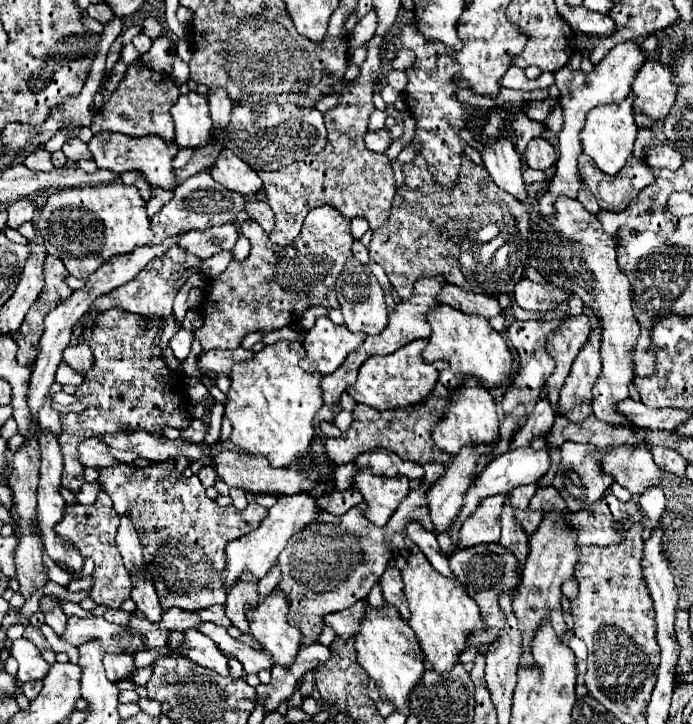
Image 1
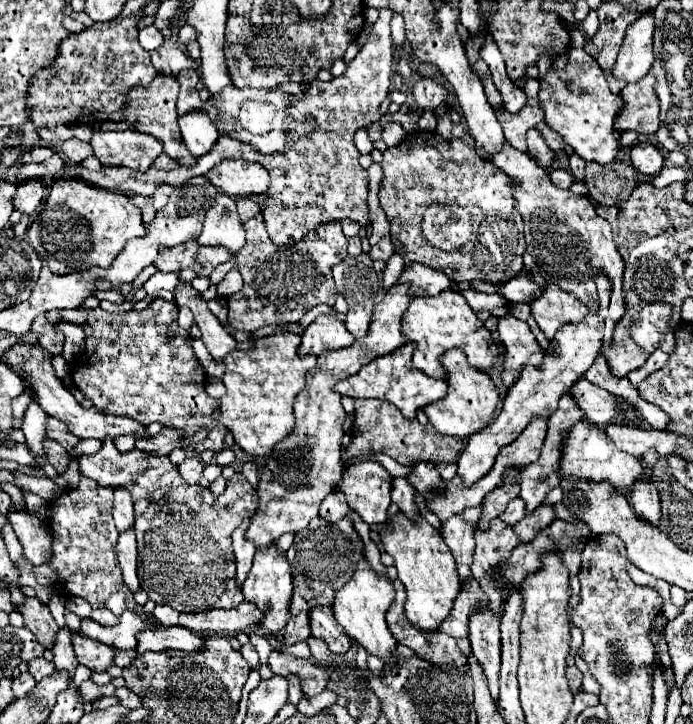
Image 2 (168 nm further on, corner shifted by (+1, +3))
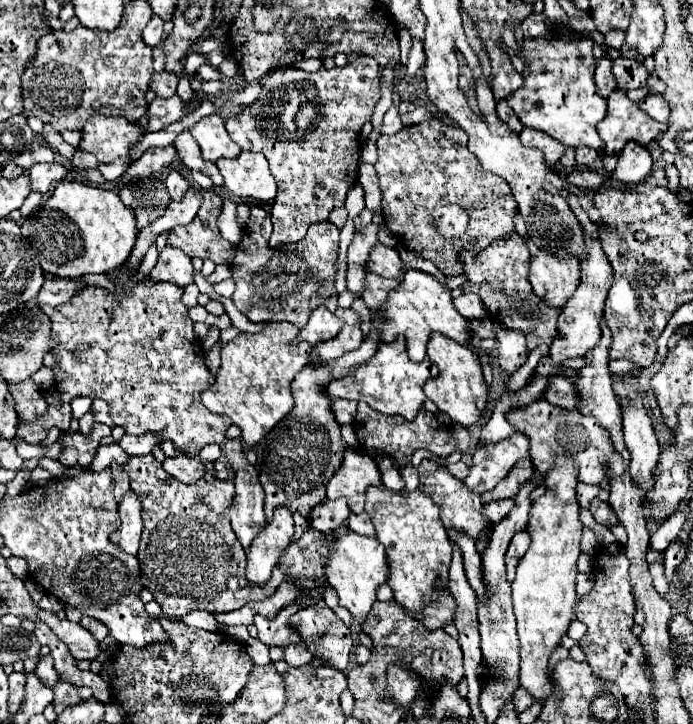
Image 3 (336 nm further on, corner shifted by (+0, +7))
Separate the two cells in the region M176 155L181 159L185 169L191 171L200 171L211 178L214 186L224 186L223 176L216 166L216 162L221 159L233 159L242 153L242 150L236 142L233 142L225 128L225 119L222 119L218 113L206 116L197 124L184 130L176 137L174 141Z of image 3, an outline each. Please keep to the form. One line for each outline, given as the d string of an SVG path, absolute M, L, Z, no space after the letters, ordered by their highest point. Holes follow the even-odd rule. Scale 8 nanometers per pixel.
M218 113L200 119L190 127L189 132L199 144L202 158L207 162L233 159L242 153L240 146L230 139L225 128L225 119Z
M189 130L180 132L173 146L185 169L189 170L189 172L200 171L203 174L207 174L214 186L224 186L222 173L218 170L216 163L207 162L202 158L199 144L196 143Z

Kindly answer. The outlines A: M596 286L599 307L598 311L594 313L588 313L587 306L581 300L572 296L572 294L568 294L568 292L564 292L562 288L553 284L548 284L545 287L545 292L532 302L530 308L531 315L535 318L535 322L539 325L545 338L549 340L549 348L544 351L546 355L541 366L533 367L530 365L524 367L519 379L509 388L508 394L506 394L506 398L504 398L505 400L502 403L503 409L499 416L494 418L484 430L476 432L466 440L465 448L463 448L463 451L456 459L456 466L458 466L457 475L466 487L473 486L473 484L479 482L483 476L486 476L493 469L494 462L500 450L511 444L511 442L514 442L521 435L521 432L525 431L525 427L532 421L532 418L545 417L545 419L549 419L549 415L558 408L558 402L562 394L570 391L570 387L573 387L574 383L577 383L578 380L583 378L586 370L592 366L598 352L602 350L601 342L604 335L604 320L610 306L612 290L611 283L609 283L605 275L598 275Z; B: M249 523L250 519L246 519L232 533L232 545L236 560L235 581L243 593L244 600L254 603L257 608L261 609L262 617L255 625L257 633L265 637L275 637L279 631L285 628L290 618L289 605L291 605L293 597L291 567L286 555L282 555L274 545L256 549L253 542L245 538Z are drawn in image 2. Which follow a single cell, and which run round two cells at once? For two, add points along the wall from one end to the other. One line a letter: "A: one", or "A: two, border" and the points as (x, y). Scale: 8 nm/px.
A: two, border (588, 313), (578, 322), (566, 322), (554, 336), (554, 354), (546, 355)
B: two, border (256, 549), (252, 557), (250, 570), (240, 589)

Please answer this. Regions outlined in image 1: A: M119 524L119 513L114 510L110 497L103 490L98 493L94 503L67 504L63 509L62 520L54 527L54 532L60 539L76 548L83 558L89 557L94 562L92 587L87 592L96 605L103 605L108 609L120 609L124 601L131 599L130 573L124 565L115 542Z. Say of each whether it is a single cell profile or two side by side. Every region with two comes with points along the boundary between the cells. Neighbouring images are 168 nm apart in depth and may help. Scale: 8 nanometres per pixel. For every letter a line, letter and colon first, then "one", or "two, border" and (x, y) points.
A: one

